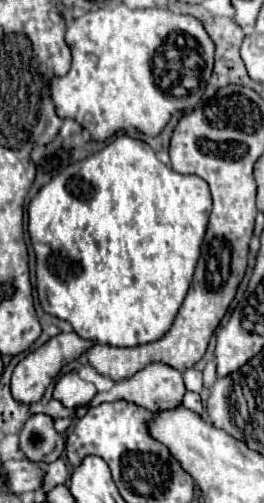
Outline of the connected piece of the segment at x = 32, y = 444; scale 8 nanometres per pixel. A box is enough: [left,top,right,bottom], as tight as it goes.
[20,414,64,464]

